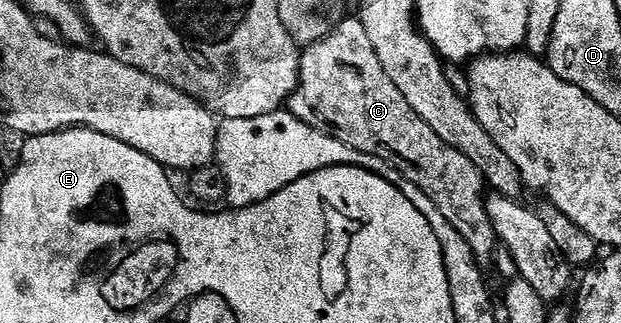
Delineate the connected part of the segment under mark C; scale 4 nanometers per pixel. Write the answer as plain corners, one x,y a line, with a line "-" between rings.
344,18
324,40
302,49
299,85
291,95
289,111
305,122
305,126
313,126
313,130
322,132
329,129
331,135
345,142
345,146
389,162
392,170
396,173
399,171
439,211
438,219
449,222
449,226
453,226
453,230
457,230
457,234
469,242
469,250
473,250
476,263
480,266
492,263
497,237
487,213
487,196
483,192
485,176
460,150
446,145
436,131
409,106
409,102
405,102
405,94
401,94
401,90
393,86
389,74
385,74
385,66
381,66
381,58
377,58
377,50
373,50
373,42
369,42
369,34
365,34
365,26
358,18

